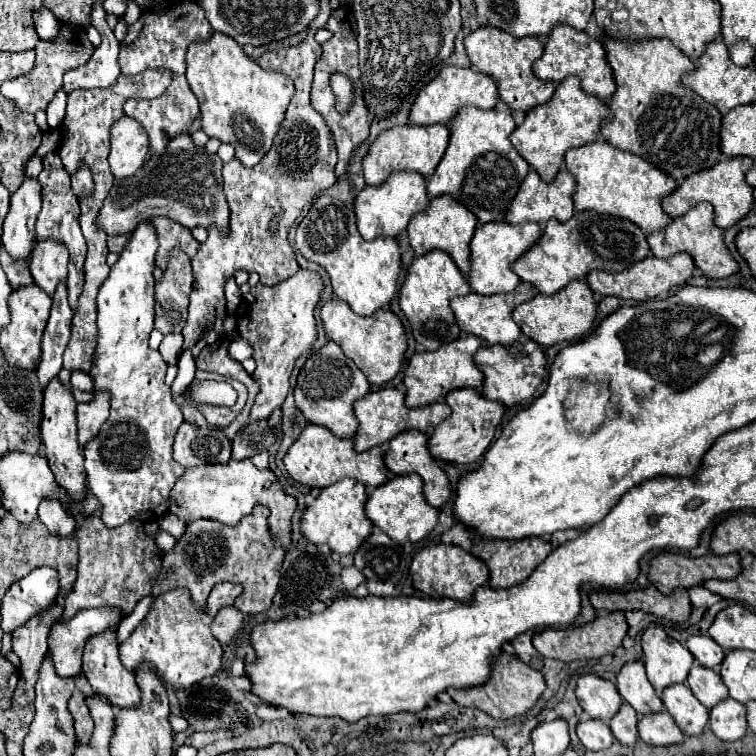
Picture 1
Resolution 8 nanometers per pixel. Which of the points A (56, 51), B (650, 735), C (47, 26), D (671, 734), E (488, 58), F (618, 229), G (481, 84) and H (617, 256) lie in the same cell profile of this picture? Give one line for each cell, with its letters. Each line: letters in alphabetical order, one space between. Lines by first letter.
A
B D
C
E
F H
G

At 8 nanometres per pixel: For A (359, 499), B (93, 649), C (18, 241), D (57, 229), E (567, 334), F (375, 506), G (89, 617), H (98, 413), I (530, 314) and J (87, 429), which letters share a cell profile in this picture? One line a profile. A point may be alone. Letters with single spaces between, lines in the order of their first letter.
A
B
C
D
E I
F
G
H J

